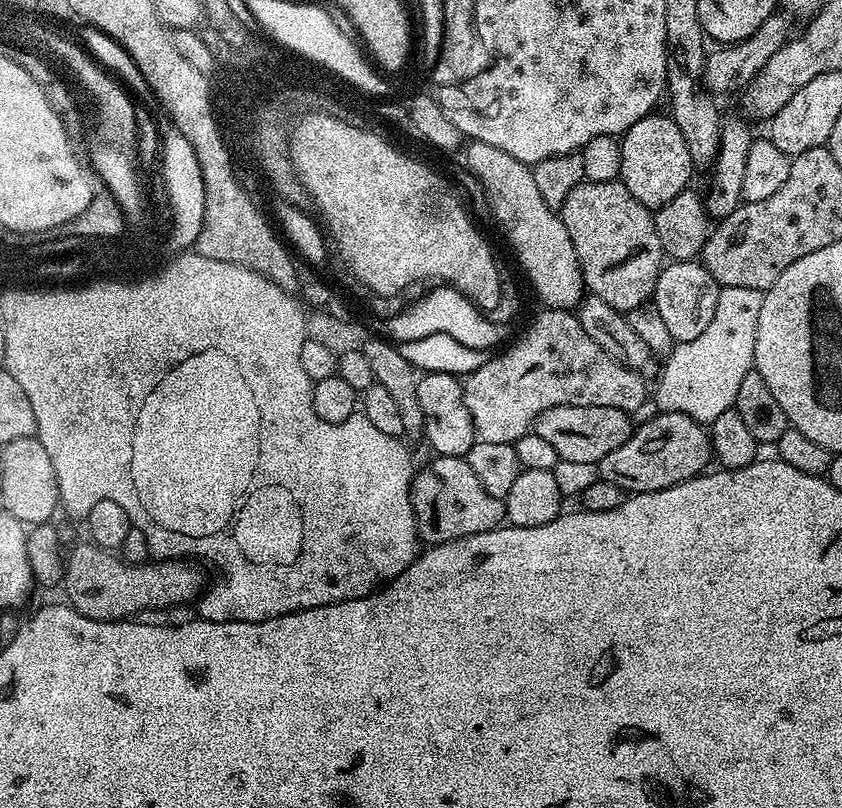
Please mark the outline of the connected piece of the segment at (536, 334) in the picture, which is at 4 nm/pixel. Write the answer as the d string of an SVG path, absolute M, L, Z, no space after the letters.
M548 308L547 310L540 311L544 312L537 314L536 321L534 321L512 345L509 343L507 347L500 350L505 350L505 352L497 351L495 354L489 355L485 364L477 368L476 372L471 372L463 377L464 401L466 402L466 410L470 410L470 418L474 422L477 440L515 444L518 438L522 438L527 432L533 431L537 418L539 418L543 412L550 410L554 406L614 406L618 410L632 414L635 413L635 408L643 406L644 399L646 399L647 396L649 399L649 381L645 379L645 377L637 374L634 370L622 366L614 358L610 358L610 354L606 354L606 350L602 350L602 346L598 346L598 342L594 342L594 338L590 334L586 334L586 330L582 330L579 315L573 314L571 311L562 308Z

